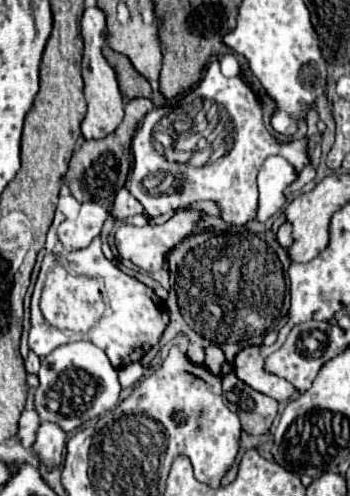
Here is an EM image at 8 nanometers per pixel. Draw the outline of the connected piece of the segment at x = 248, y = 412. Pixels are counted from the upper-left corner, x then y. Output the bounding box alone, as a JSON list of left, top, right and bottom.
[223,373,277,435]

